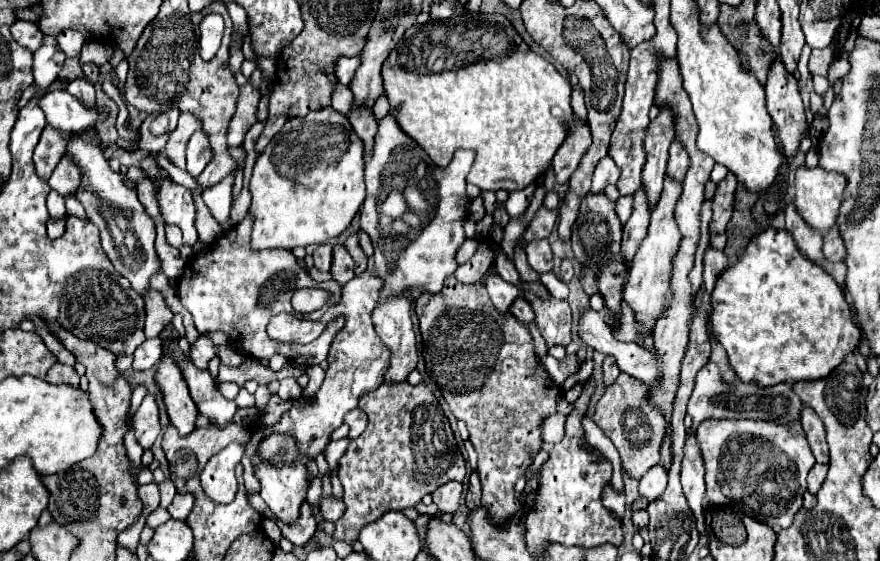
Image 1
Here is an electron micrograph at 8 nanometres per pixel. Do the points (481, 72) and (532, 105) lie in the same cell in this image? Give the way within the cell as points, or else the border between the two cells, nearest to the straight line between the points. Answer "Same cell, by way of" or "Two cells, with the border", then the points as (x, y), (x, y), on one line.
Same cell, by way of (506, 81)

